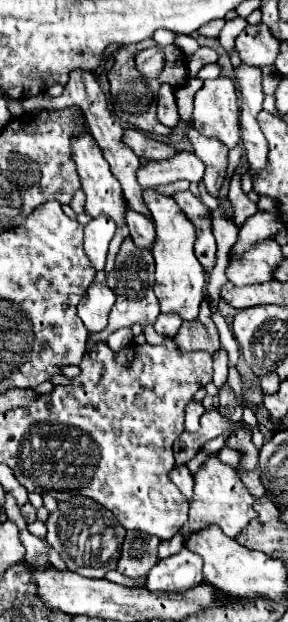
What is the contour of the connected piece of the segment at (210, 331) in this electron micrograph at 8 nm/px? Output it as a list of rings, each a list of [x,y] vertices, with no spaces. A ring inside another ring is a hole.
[[[204,298],[202,306],[200,306],[200,314],[196,318],[196,322],[184,322],[178,330],[178,334],[174,336],[174,342],[180,350],[180,354],[190,354],[196,350],[204,350],[208,354],[216,354],[220,350],[220,338],[218,338],[218,330],[210,318],[210,308],[208,308],[208,300]]]

